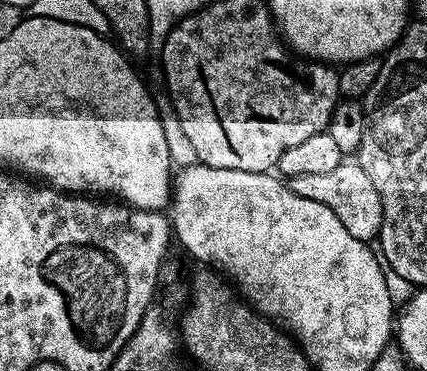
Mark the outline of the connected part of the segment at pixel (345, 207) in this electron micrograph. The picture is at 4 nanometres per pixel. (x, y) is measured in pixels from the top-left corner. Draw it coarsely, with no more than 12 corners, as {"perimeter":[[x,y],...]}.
{"perimeter":[[357,161],[289,179],[356,240],[381,235],[384,208]]}

